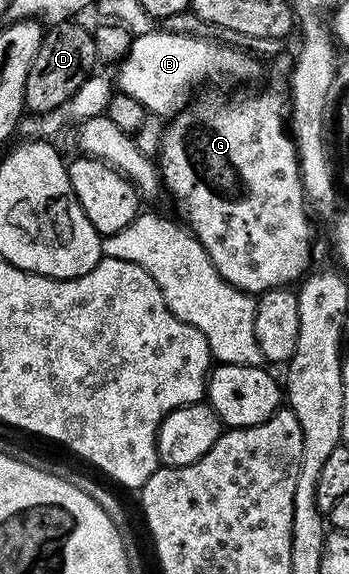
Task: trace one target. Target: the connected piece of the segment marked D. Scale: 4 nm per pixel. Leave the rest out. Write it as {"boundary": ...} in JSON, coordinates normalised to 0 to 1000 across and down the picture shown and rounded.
{"boundary":[[[195,37],[155,40],[129,57],[123,77],[77,132],[69,155],[74,190],[95,199],[132,199],[175,186],[269,127],[281,110],[269,57]]]}

